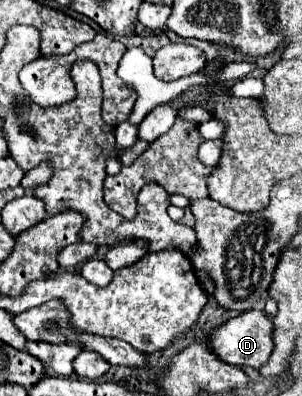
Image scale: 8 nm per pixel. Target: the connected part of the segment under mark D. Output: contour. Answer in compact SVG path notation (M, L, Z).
M249 310L237 318L231 318L229 322L225 322L223 326L219 326L211 336L209 336L209 348L219 354L219 358L227 364L233 366L253 366L253 368L261 368L265 366L265 362L269 360L269 354L273 350L273 322L269 316L265 316L265 312L259 310Z

